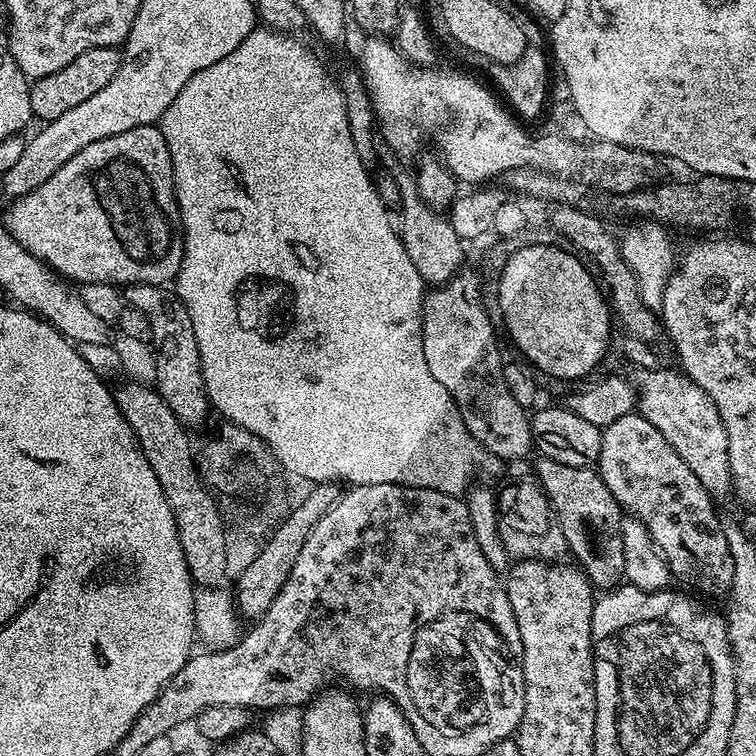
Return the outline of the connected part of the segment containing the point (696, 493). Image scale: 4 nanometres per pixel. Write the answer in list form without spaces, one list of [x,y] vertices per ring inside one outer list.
[[[630,411],[624,417],[604,426],[600,437],[602,450],[598,471],[602,482],[606,482],[610,494],[614,494],[621,509],[629,517],[641,520],[646,526],[656,548],[664,553],[664,561],[672,571],[672,580],[681,580],[685,589],[693,588],[704,596],[727,597],[734,582],[734,558],[730,558],[730,546],[726,546],[724,524],[716,514],[714,499],[694,476],[690,466],[679,457],[662,434],[635,411]]]

